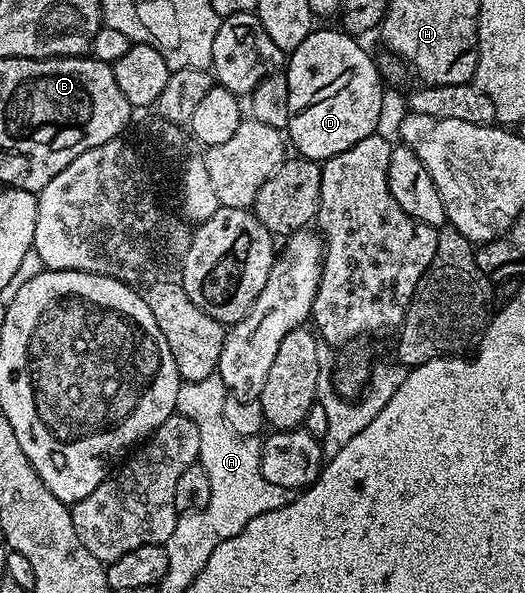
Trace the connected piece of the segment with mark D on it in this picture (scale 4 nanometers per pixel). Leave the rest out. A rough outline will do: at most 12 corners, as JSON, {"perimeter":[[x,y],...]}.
{"perimeter":[[342,29],[286,59],[285,134],[332,158],[380,129],[385,82]]}

